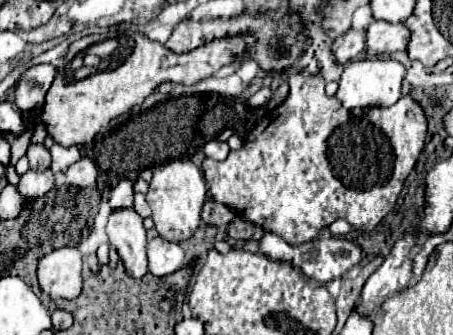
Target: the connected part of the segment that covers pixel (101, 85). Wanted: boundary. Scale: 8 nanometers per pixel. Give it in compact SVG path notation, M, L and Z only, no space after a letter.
M143 33L131 35L135 41L133 53L125 59L123 65L119 65L113 71L101 71L91 77L85 77L81 81L71 81L65 77L65 65L59 67L59 75L55 77L45 107L39 115L41 123L49 123L49 135L69 147L79 143L89 143L93 137L115 117L127 113L135 105L141 105L155 87L159 87L163 81L175 81L183 85L193 85L215 71L219 71L225 65L235 65L237 57L243 53L245 45L251 43L251 37L235 37L235 39L217 39L209 45L203 45L191 53L185 55L173 55L165 45L151 41Z

